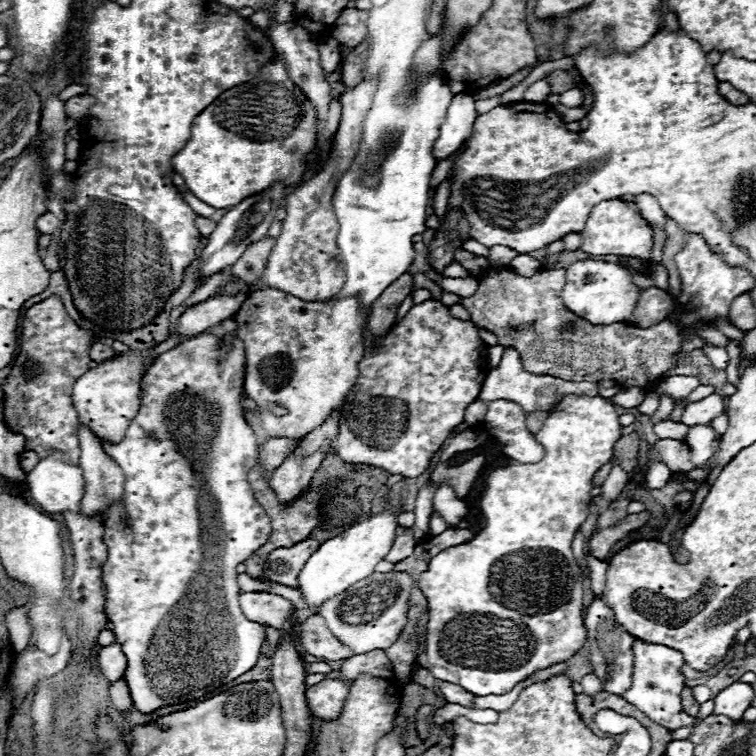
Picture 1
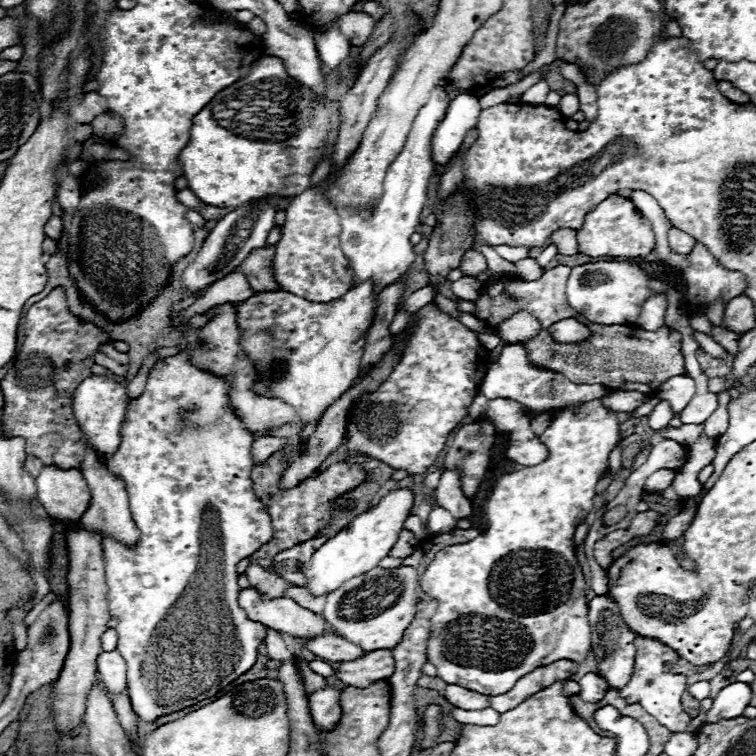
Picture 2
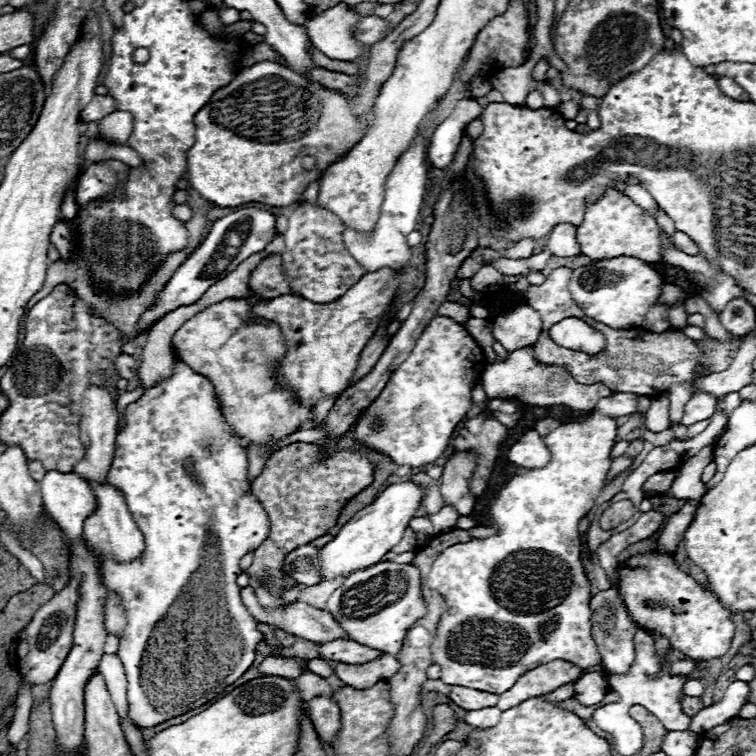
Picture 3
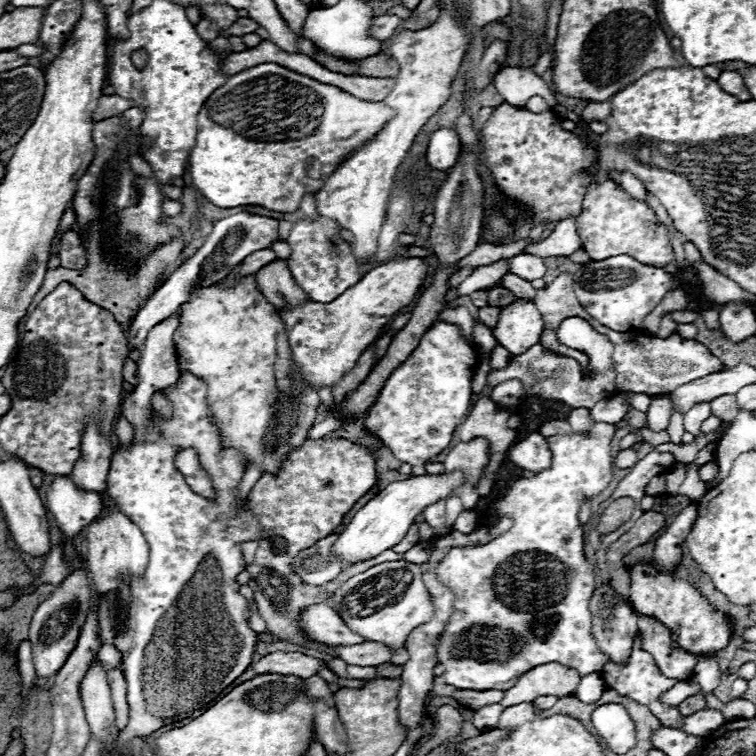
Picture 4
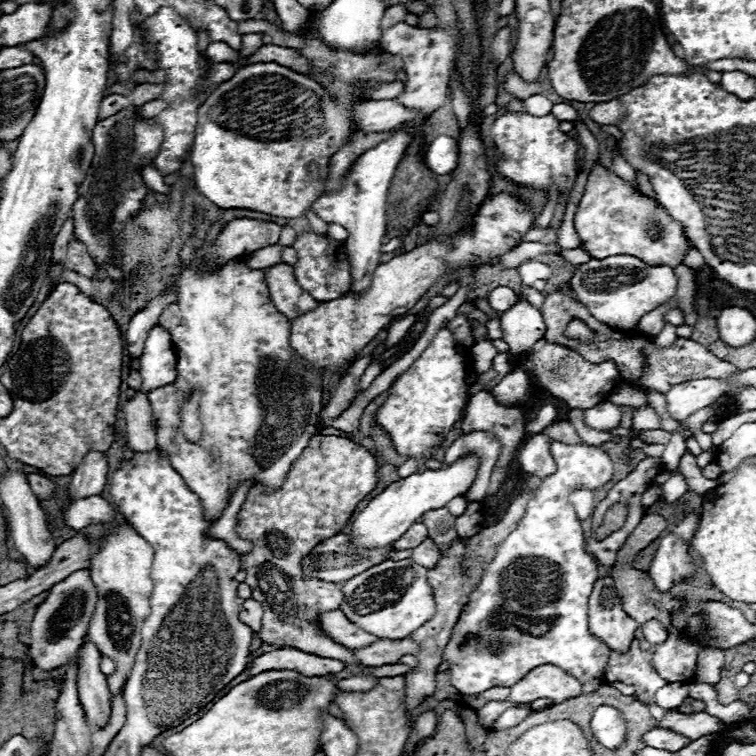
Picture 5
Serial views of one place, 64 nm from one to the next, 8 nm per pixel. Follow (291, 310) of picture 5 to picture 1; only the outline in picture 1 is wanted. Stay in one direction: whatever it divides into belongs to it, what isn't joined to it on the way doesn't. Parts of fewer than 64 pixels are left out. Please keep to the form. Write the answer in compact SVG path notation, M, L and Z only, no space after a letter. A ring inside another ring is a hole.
M264 236L262 240L248 244L242 258L238 258L238 262L230 268L232 276L254 284L266 266L266 258L270 256L272 246L274 246L274 238L270 238L270 236Z

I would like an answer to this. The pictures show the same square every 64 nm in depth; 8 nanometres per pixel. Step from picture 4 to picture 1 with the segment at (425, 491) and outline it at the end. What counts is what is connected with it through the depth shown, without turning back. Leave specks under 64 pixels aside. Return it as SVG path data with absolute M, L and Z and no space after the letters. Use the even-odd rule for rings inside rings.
M388 508L382 514L376 514L364 522L354 524L352 528L348 528L346 532L342 532L336 538L326 540L304 564L304 568L298 574L298 590L304 596L306 604L310 606L308 612L312 612L314 608L320 608L326 600L334 598L336 594L344 592L346 588L350 588L354 582L368 578L374 572L374 566L388 554L392 540L394 540L394 532L396 532L396 514L398 508Z

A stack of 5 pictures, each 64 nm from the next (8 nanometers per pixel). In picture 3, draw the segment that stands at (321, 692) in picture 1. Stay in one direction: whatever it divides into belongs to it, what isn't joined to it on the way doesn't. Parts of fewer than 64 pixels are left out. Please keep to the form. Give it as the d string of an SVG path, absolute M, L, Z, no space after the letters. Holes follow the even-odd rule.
M316 696L308 700L308 714L314 724L314 730L318 732L320 740L324 744L330 744L334 734L340 730L340 708L334 698L328 696Z

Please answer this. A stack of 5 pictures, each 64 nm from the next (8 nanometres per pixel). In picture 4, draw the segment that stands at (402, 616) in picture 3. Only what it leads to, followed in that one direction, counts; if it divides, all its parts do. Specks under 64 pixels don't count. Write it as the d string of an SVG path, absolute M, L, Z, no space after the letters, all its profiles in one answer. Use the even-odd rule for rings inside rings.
M402 560L384 562L352 576L334 592L328 606L334 608L346 626L360 634L364 642L380 642L388 646L394 664L406 662L404 642L408 634L422 622L428 622L434 614L430 594L422 582L420 566Z

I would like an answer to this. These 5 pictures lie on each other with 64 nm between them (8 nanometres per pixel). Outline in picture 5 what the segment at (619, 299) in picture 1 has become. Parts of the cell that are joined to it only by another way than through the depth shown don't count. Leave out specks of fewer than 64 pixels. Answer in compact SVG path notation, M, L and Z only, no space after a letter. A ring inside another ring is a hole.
M608 256L604 260L590 260L580 264L570 280L576 298L588 308L588 312L608 324L614 330L636 328L640 318L664 304L676 294L678 278L670 266L648 266L634 256Z

